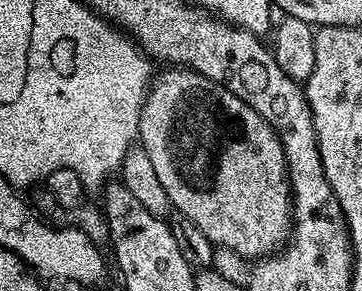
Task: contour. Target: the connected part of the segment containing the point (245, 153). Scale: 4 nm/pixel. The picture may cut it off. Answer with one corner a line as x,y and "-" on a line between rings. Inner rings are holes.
172,66
153,79
148,96
144,100
144,105
140,111
140,134
138,144
146,150
150,156
151,165
158,174
158,179
162,182
162,187
166,190
166,196
169,198
171,207
179,215
189,219
190,222
202,230
209,242
217,248
225,248
240,254
245,258
263,258
279,253
280,249
288,243
288,237
292,230
292,187
288,184
288,163
284,154
284,143
280,141
280,135
242,98
238,98
232,91
224,85
206,78
202,74
192,71
187,66

